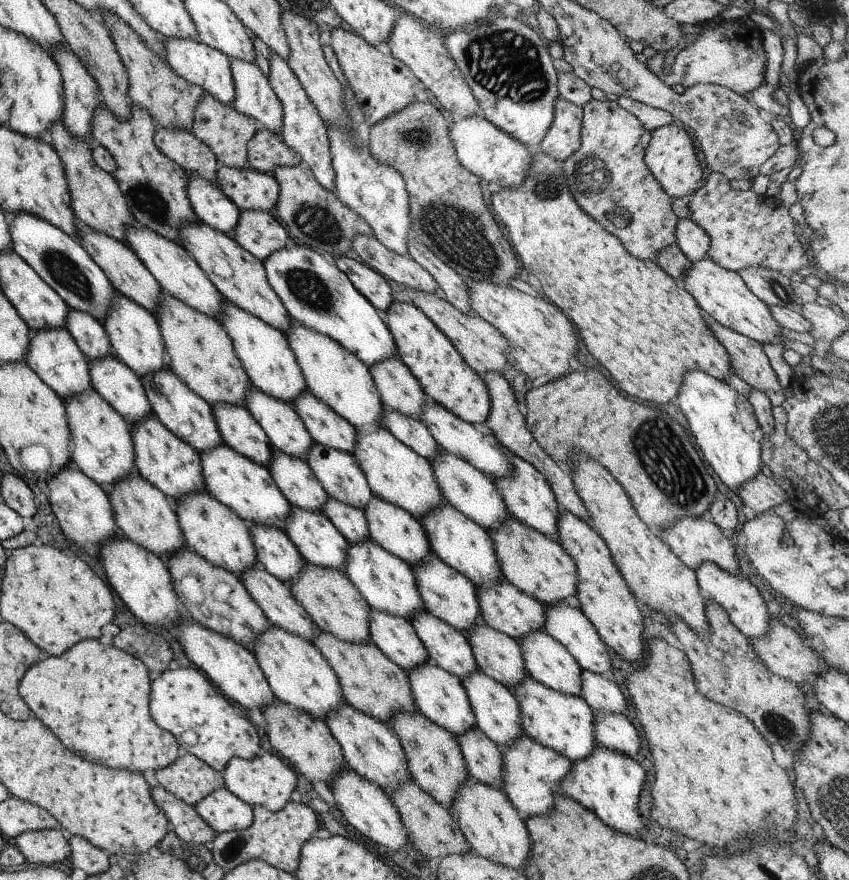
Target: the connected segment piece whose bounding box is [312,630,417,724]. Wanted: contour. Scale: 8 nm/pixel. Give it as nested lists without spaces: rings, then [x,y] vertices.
[[[319,630],[312,643],[336,674],[344,702],[354,709],[387,724],[395,711],[417,711],[406,672],[391,662],[371,640],[355,644]]]

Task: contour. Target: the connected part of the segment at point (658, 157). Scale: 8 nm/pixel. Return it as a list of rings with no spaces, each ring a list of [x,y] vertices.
[[[671,123],[652,130],[643,162],[671,199],[689,198],[693,191],[697,190],[697,186],[701,186],[703,170],[697,161],[693,142],[685,130],[675,124]]]

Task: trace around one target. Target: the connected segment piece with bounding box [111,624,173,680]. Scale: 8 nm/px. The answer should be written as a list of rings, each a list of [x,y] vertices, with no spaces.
[[[141,624],[122,628],[112,638],[111,645],[141,660],[148,668],[151,680],[167,670],[173,660],[173,652],[167,648],[167,642],[157,632],[151,632]]]

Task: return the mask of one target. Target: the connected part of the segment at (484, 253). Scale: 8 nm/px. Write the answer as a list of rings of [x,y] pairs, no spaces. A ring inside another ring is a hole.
[[[413,99],[410,105],[405,105],[370,126],[368,149],[374,159],[398,170],[404,180],[410,216],[409,236],[419,239],[435,257],[464,280],[509,286],[509,278],[518,276],[515,273],[521,264],[483,202],[478,177],[461,166],[457,160],[448,136],[448,123],[449,117],[439,108],[433,107],[429,101]]]

